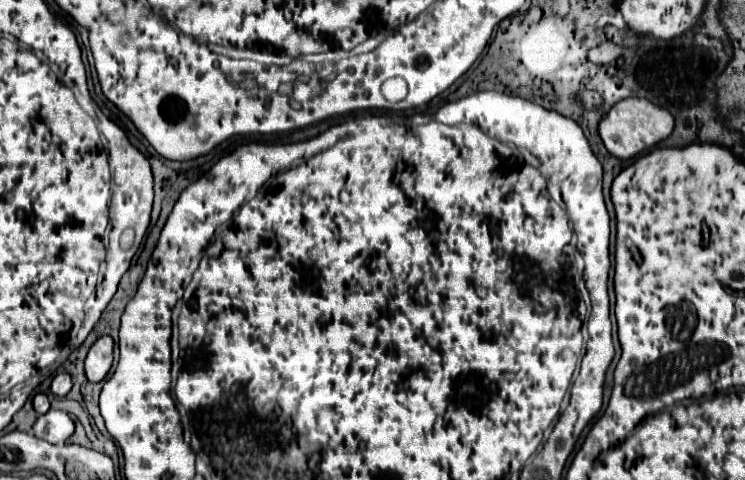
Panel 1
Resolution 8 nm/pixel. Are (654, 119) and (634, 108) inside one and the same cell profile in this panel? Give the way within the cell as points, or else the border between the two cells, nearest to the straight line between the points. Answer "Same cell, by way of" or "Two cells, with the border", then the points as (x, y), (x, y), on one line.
Same cell, by way of (644, 117)

